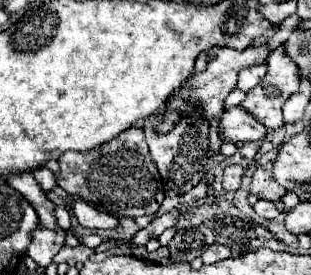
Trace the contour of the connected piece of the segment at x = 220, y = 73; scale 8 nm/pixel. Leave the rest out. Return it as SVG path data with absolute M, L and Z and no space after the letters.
M214 46L212 50L206 52L206 56L208 56L206 70L198 72L198 74L192 74L184 82L184 88L190 90L188 96L202 108L204 120L212 122L214 118L218 118L218 114L224 112L224 100L236 88L238 72L242 68L246 68L246 66L252 66L252 64L264 64L264 60L268 56L268 48L266 46L248 46L246 50L238 52L238 50L232 50L232 48L218 48L218 46Z

